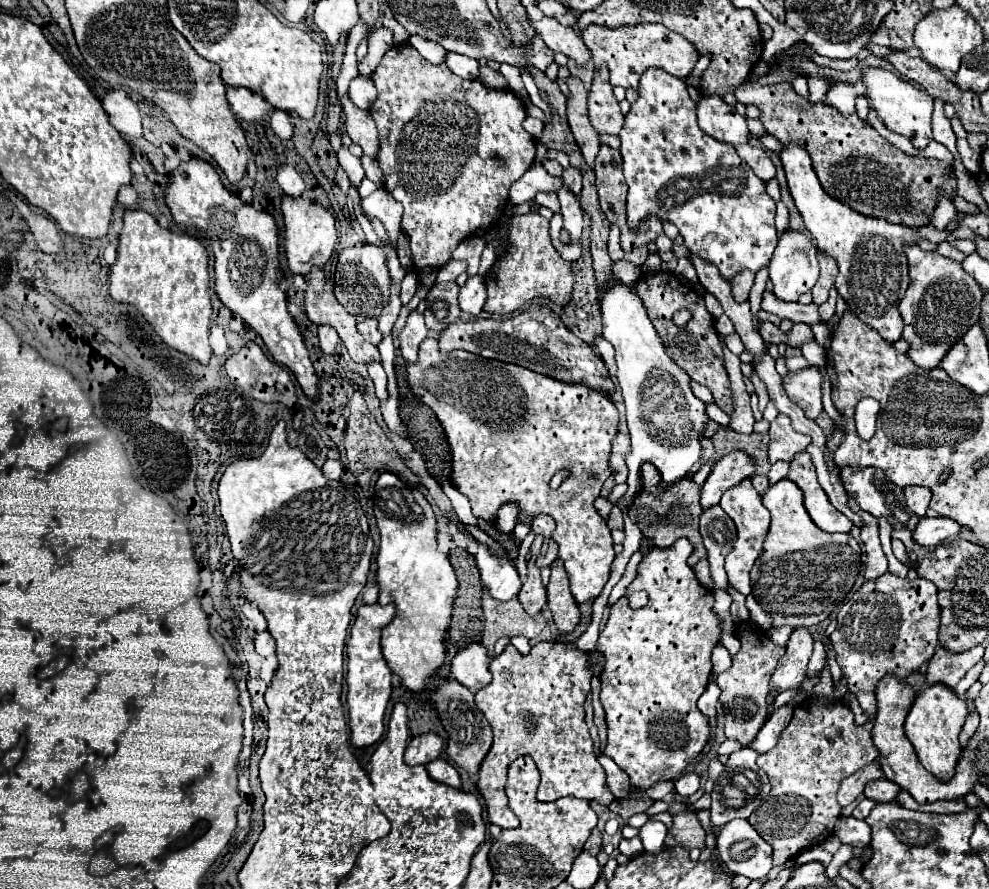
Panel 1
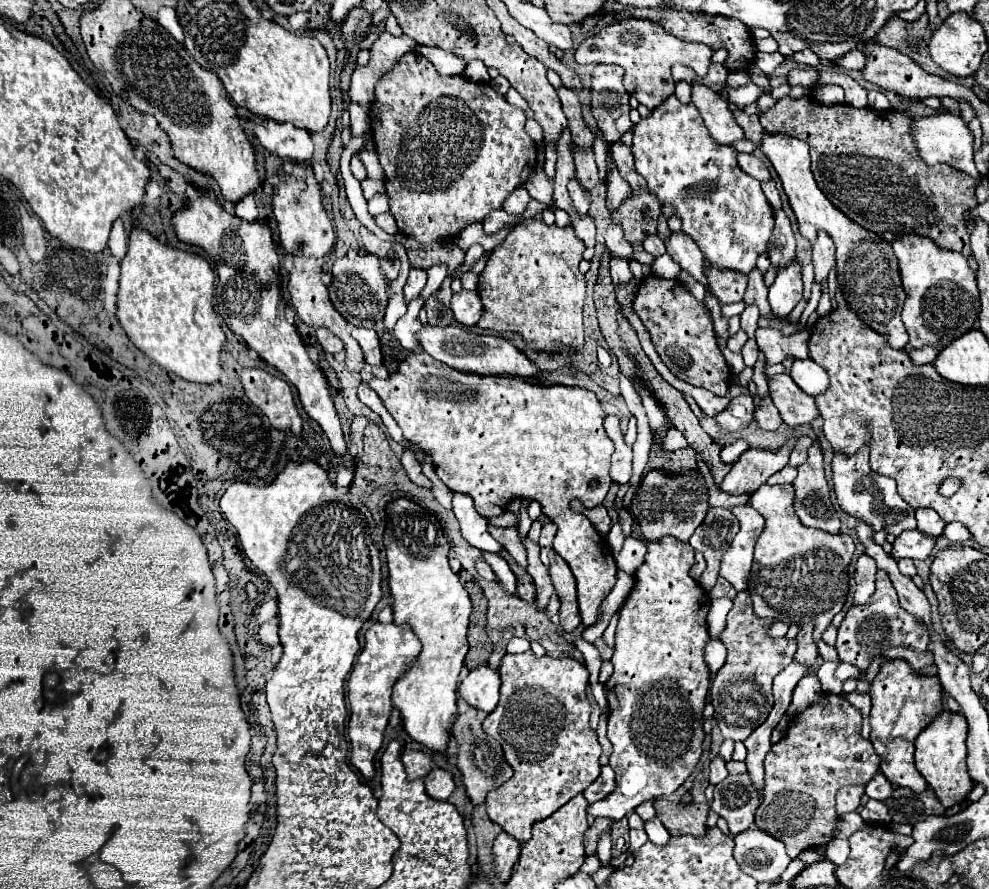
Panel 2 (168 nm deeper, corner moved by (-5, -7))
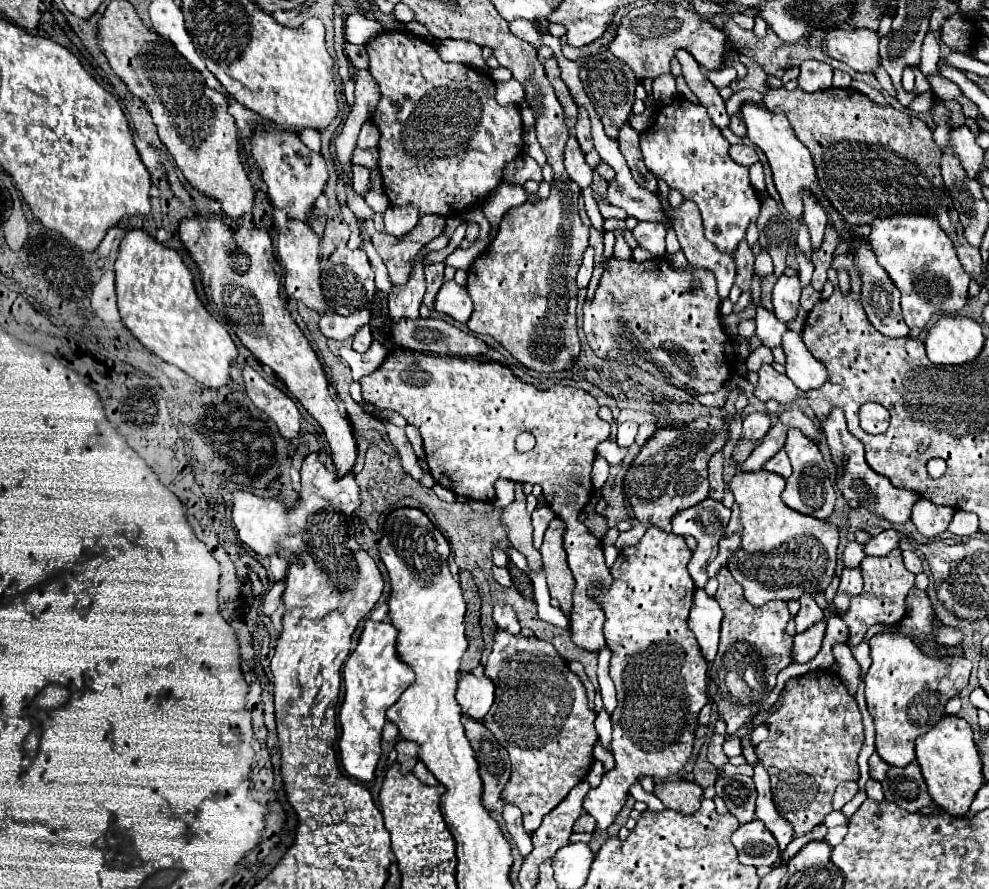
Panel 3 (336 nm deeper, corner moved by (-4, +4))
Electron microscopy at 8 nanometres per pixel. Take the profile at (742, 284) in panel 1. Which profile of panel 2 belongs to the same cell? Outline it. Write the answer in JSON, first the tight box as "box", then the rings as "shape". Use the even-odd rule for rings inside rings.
{"box":[705,262,747,304],"shape":[[[705,262],[707,266],[707,278],[709,278],[709,286],[715,294],[715,298],[719,298],[721,304],[731,304],[731,302],[741,302],[747,290],[747,276],[733,272],[733,270],[715,270],[711,268],[709,262]]]}

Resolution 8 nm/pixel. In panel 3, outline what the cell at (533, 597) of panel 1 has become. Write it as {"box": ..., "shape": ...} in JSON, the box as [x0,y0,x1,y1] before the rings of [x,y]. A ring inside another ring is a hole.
{"box":[502,483,542,571],"shape":[[[516,483],[516,499],[504,507],[502,513],[502,523],[508,529],[508,539],[516,551],[526,555],[528,565],[538,571],[542,569],[542,559],[540,553],[532,545],[532,523],[530,523],[530,513],[526,511],[526,495],[524,495],[524,485]]]}

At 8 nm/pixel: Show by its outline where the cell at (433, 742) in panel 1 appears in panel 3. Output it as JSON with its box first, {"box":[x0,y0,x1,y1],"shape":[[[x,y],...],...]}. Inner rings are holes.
{"box":[394,741,418,775],"shape":[[[398,741],[394,751],[396,751],[396,761],[400,763],[400,771],[404,775],[410,773],[418,763],[418,745],[412,741]]]}

